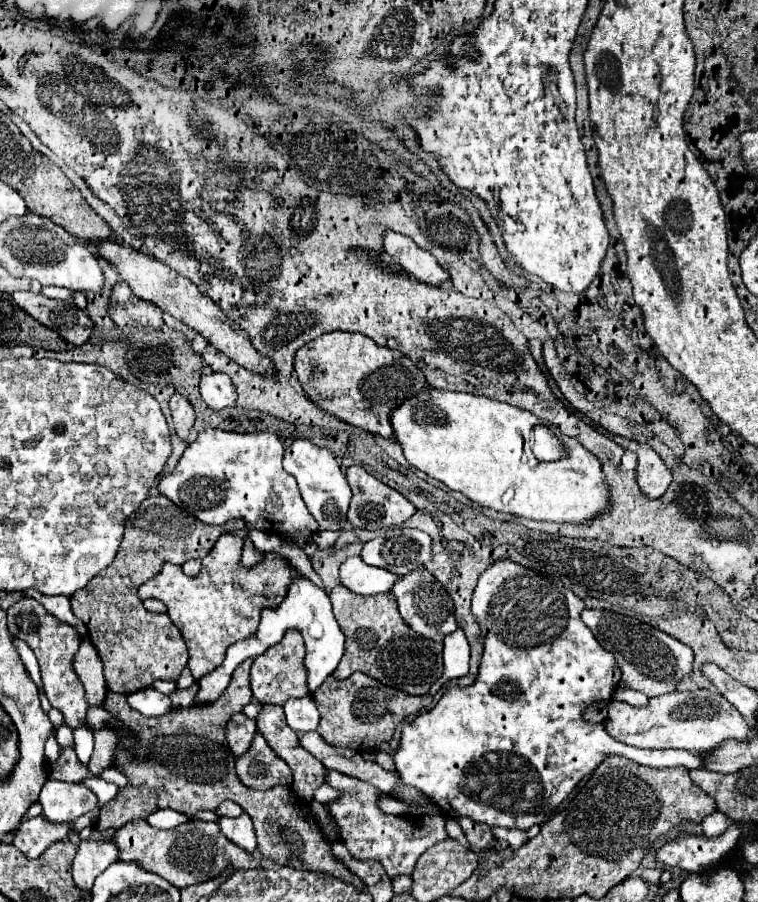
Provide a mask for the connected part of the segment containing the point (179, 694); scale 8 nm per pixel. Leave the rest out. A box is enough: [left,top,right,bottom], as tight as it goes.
[170,681,198,708]

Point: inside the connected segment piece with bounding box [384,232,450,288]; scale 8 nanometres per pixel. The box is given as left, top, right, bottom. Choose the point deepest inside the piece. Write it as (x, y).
(418, 263)

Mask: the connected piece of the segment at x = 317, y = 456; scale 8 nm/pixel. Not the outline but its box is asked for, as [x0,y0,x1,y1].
[284,440,352,530]

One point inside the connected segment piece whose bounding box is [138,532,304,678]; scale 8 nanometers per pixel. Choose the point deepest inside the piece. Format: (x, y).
(222, 605)

